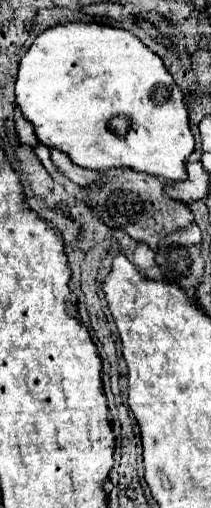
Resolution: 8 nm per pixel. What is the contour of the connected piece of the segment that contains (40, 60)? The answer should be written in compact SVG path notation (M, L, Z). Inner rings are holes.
M68 22L44 30L20 60L20 70L16 76L16 104L34 124L36 138L42 144L62 150L82 168L104 170L130 166L162 180L186 178L184 166L186 158L194 152L194 136L190 132L184 96L172 74L166 70L162 58L130 30L96 22ZM158 88L168 94L168 100L160 104L152 100L152 94L158 92ZM118 116L128 118L128 132L124 136L112 132L110 122Z

